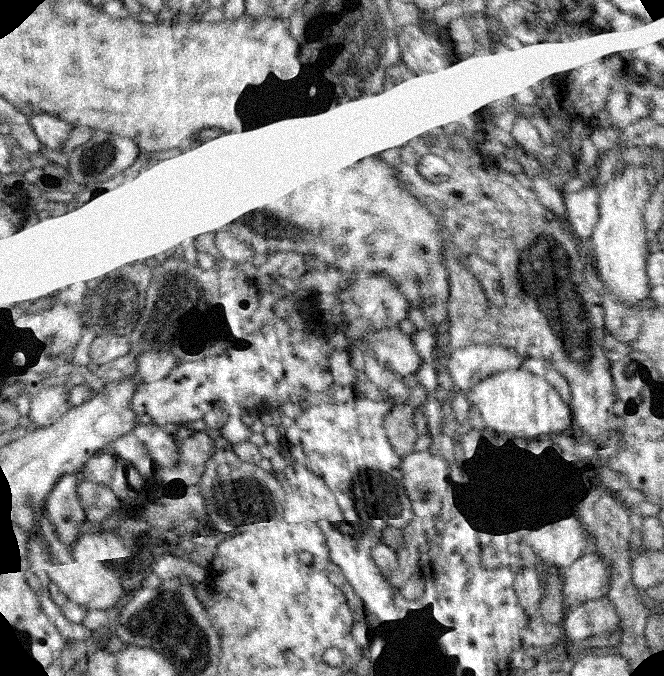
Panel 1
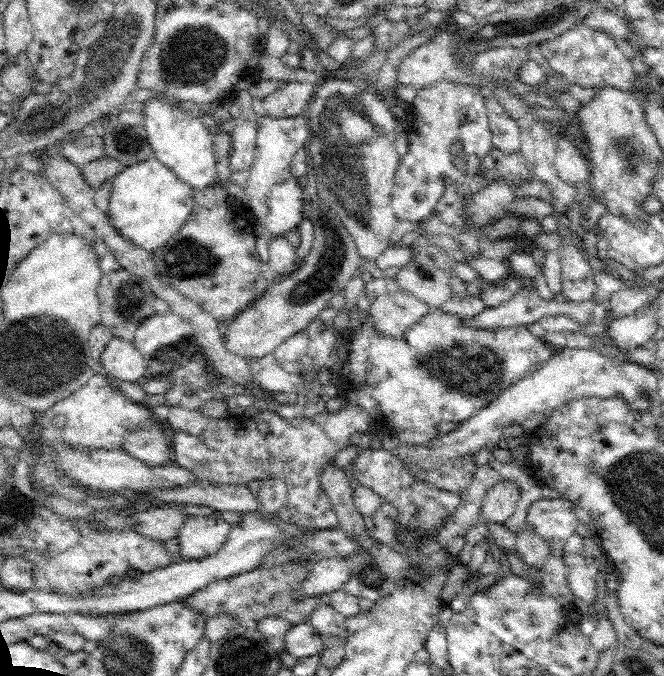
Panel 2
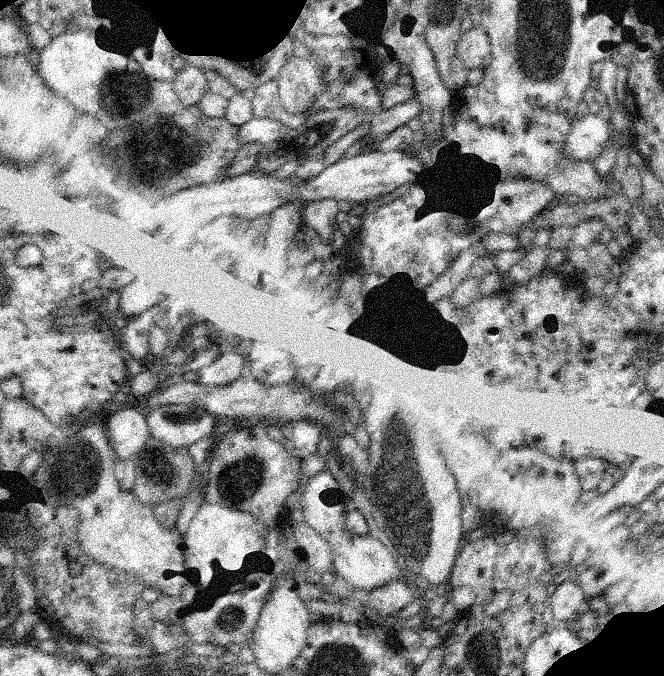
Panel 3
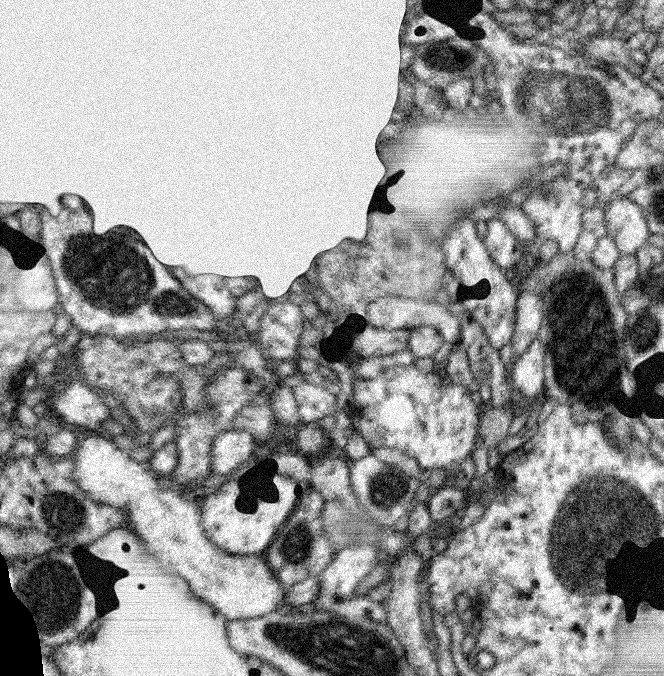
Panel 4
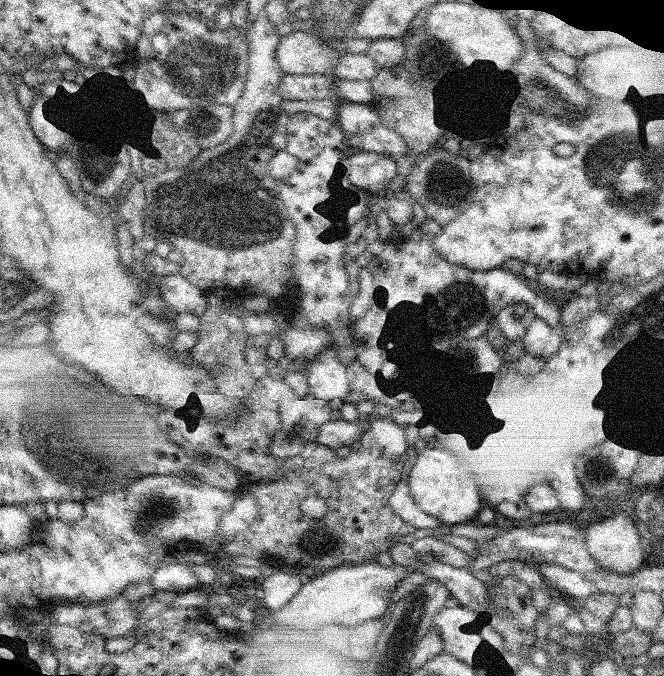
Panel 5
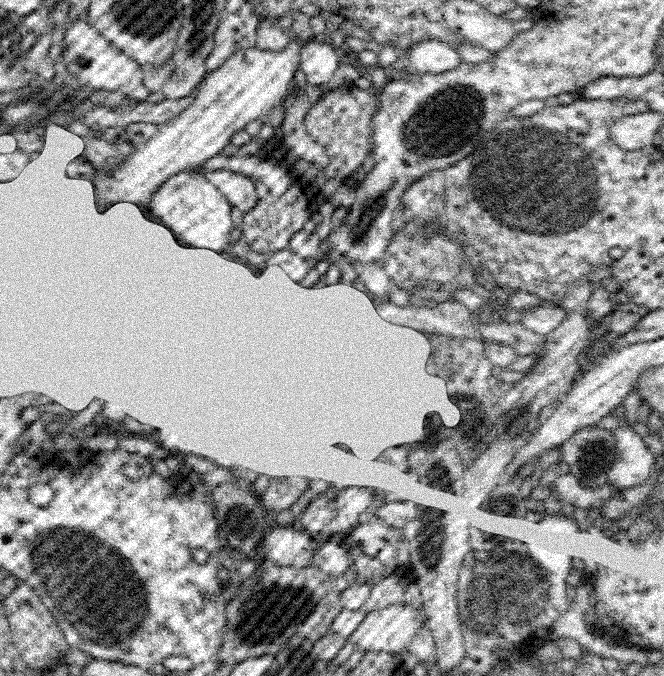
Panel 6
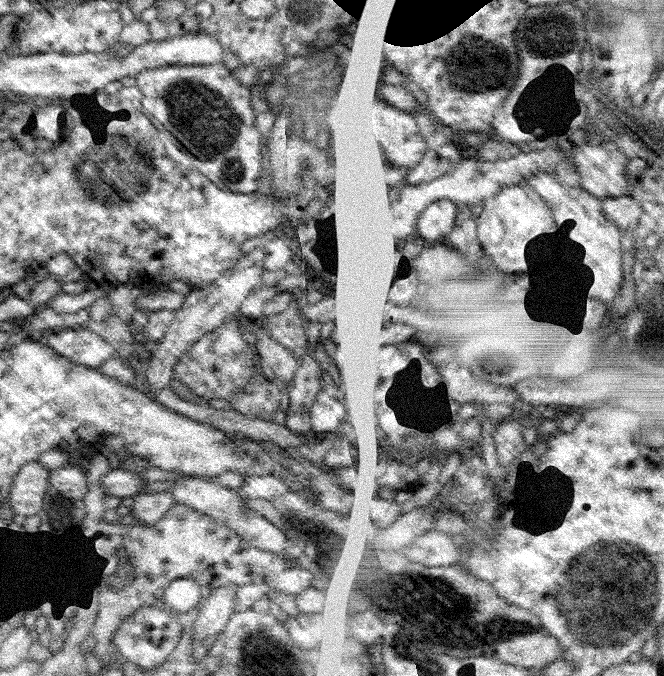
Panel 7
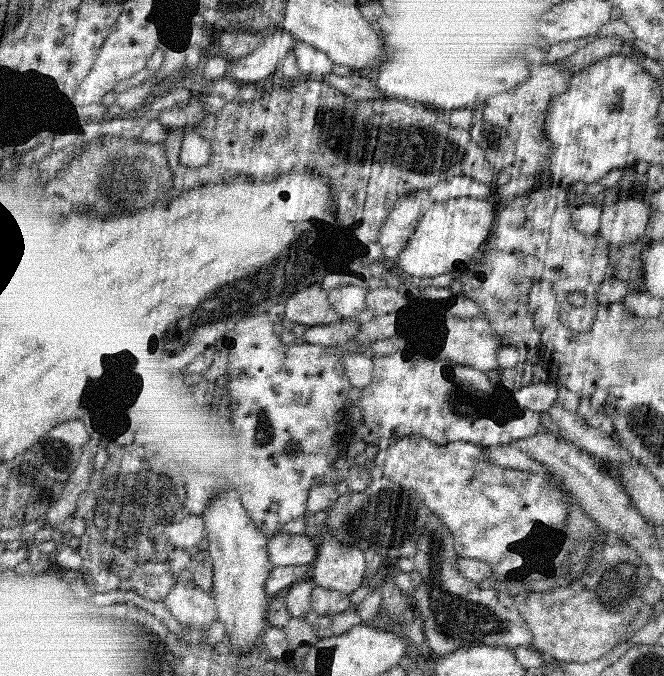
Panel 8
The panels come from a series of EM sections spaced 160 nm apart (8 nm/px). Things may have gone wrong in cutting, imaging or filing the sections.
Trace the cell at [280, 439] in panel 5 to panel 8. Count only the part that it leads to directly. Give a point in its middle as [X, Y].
[310, 307]

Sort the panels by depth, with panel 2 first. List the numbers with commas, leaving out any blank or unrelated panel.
2, 3, 7, 4, 6, 5, 1, 8

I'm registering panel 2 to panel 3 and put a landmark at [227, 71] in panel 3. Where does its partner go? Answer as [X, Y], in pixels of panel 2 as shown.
[363, 642]

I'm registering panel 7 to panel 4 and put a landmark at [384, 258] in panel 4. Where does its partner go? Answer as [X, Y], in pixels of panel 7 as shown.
[230, 379]

